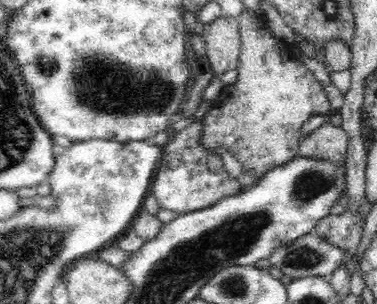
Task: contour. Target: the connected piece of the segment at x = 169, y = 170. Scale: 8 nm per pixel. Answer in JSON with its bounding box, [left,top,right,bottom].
[149,119,241,214]

